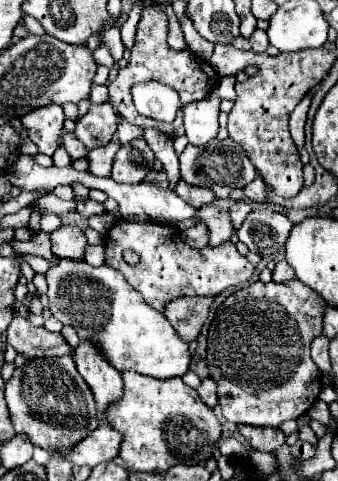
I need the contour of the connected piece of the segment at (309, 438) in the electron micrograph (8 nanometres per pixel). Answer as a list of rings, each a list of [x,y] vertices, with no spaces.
[[[302,414],[296,422],[298,422],[298,436],[300,436],[300,440],[306,440],[306,442],[312,442],[312,444],[316,444],[318,442],[318,438],[314,436],[314,432],[310,430],[310,426],[306,424],[306,414]]]

